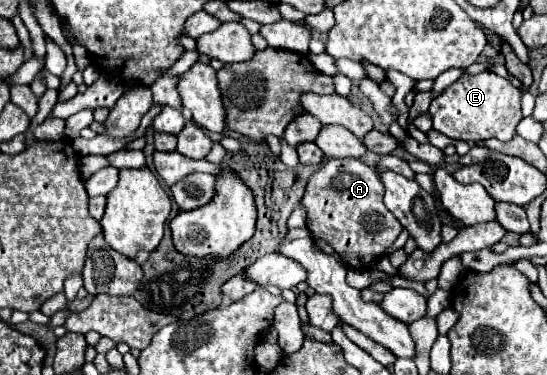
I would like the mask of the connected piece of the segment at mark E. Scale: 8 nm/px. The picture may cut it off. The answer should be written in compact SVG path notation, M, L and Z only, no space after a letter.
M481 72L477 76L463 74L441 96L437 96L429 108L433 116L433 128L453 140L481 142L487 138L511 140L515 128L521 122L521 88L515 88L507 78L493 72Z

